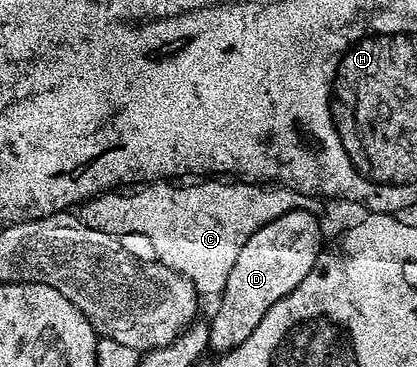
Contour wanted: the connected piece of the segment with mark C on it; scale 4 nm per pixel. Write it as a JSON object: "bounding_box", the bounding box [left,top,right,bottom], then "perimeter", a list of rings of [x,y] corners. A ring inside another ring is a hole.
{"bounding_box":[78,180,322,296],"perimeter":[[[160,180],[155,184],[145,185],[148,186],[145,190],[136,190],[133,194],[101,192],[79,207],[78,217],[90,228],[98,228],[107,234],[141,234],[142,237],[149,238],[152,241],[152,250],[156,253],[153,255],[163,266],[170,266],[179,274],[185,274],[201,295],[216,296],[223,290],[226,276],[230,276],[230,268],[234,268],[234,260],[238,260],[238,252],[242,252],[242,244],[250,240],[254,231],[291,210],[309,210],[311,214],[319,215],[322,209],[319,197],[299,194],[283,184],[253,184],[248,180],[228,181],[232,182],[196,182],[193,186],[172,186],[176,184]]]}

